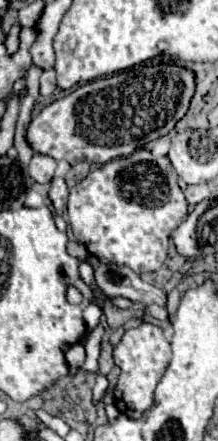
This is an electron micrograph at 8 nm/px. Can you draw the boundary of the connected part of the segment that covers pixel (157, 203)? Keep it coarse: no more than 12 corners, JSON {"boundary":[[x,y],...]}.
{"boundary":[[146,148],[70,188],[74,238],[158,270],[188,202]]}

